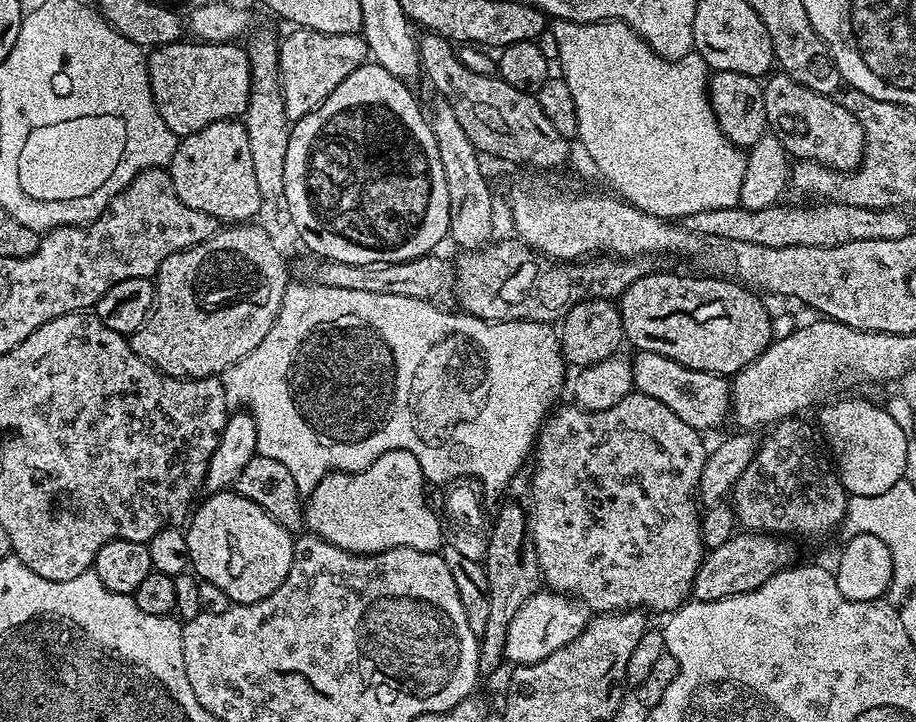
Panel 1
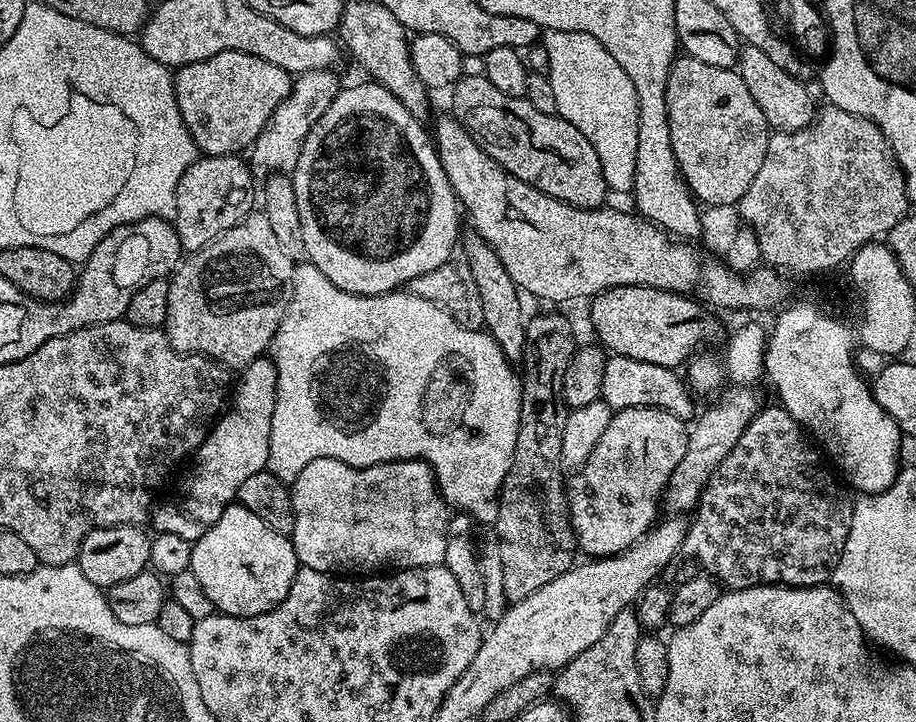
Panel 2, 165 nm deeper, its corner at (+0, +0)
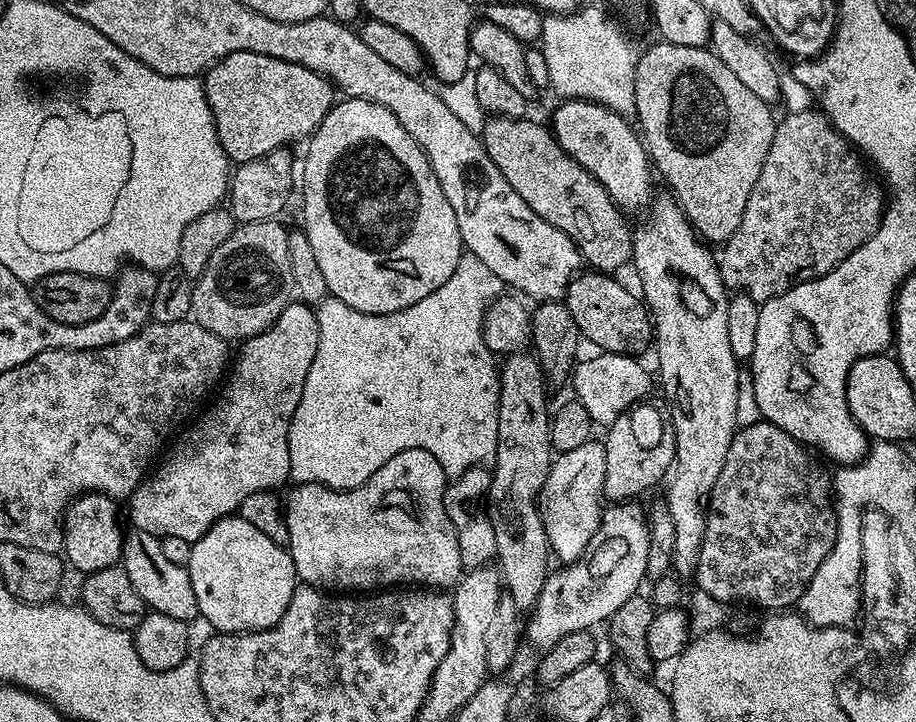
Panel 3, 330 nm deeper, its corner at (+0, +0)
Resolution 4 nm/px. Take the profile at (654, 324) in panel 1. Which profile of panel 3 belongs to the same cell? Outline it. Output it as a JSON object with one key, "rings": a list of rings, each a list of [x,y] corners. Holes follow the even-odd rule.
{"rings":[[[595,270],[581,271],[572,277],[562,302],[570,310],[574,317],[574,326],[578,326],[581,337],[587,343],[589,340],[590,343],[597,344],[597,349],[606,352],[628,354],[636,344],[636,332],[646,328],[646,312],[637,293],[632,293],[626,285],[619,284],[616,279],[615,275]]]}

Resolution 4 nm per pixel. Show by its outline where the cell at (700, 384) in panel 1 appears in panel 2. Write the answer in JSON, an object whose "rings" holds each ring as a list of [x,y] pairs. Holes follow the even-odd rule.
{"rings":[[[609,355],[604,362],[600,394],[616,412],[627,408],[660,408],[685,422],[691,421],[694,416],[694,396],[685,377],[675,368],[654,366],[654,362],[638,362],[638,358]]]}

